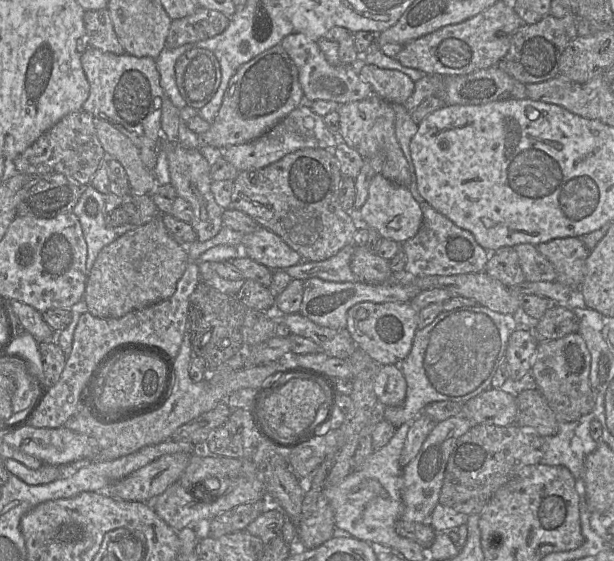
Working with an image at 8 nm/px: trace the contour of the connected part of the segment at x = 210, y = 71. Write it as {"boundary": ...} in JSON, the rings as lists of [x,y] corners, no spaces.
{"boundary":[[[194,48],[176,62],[175,77],[186,105],[199,110],[215,95],[221,82],[221,67],[211,51]]]}

